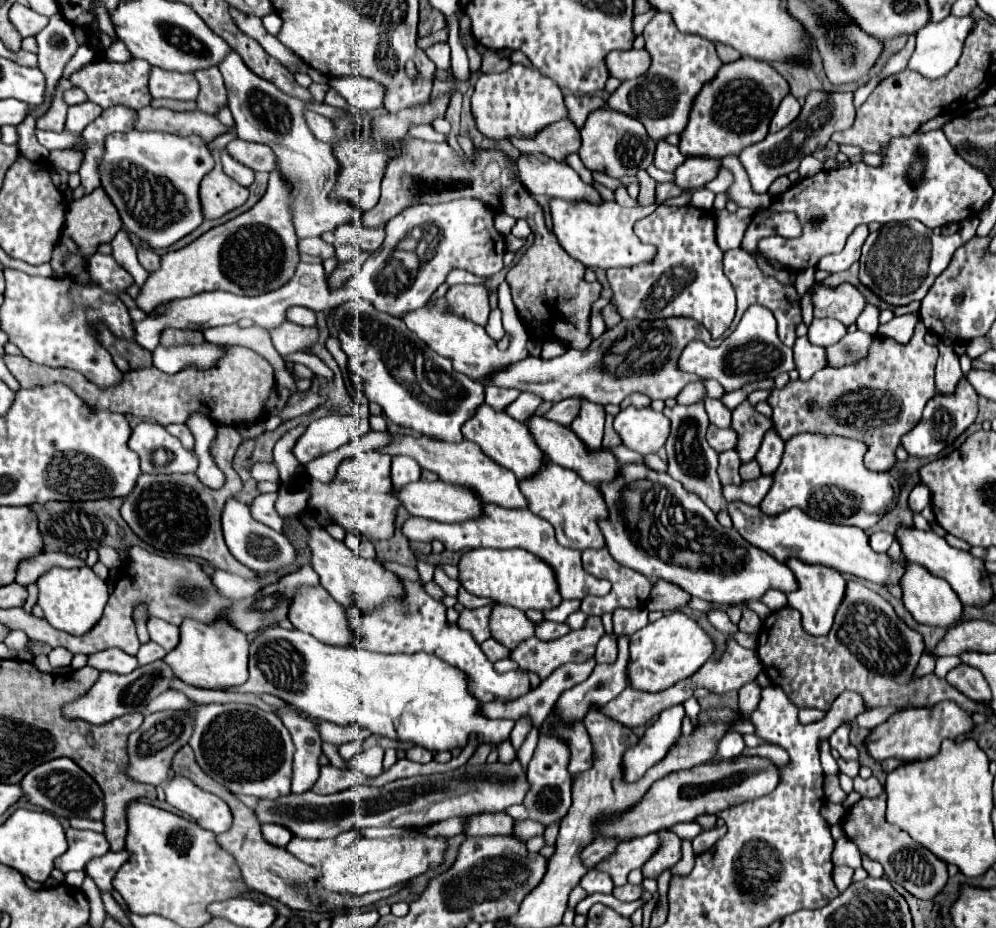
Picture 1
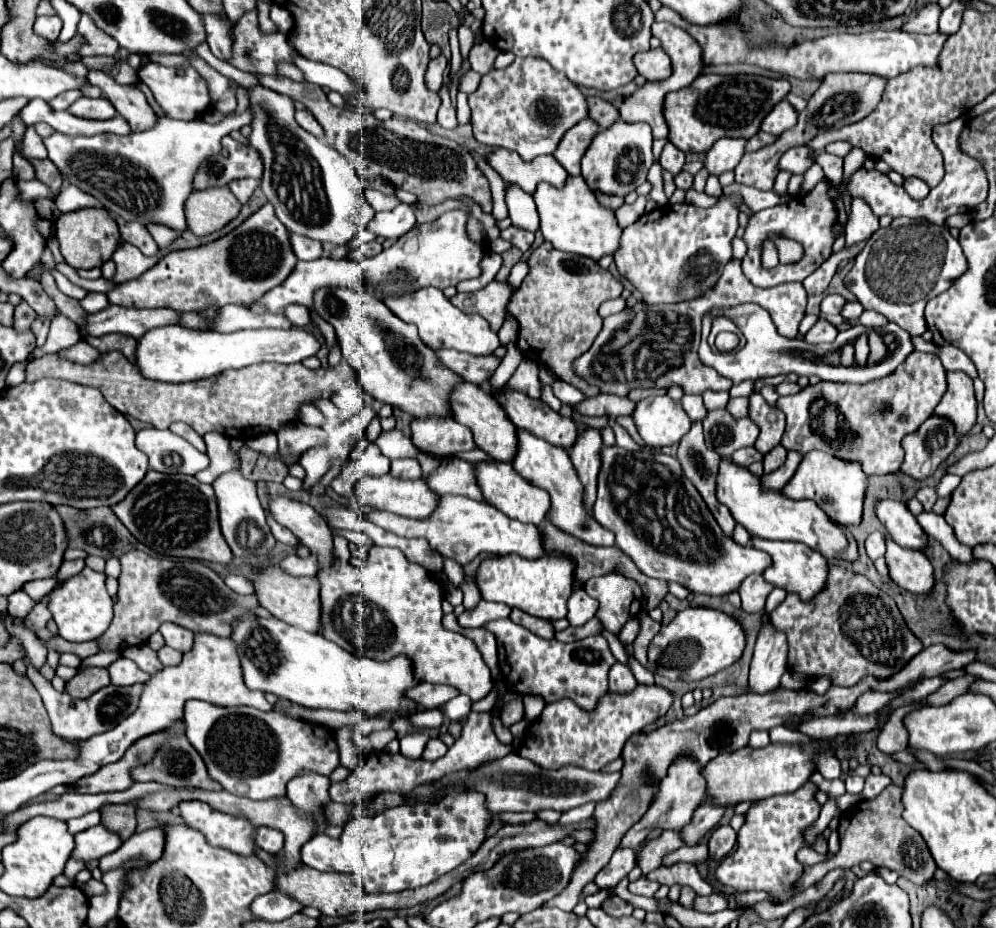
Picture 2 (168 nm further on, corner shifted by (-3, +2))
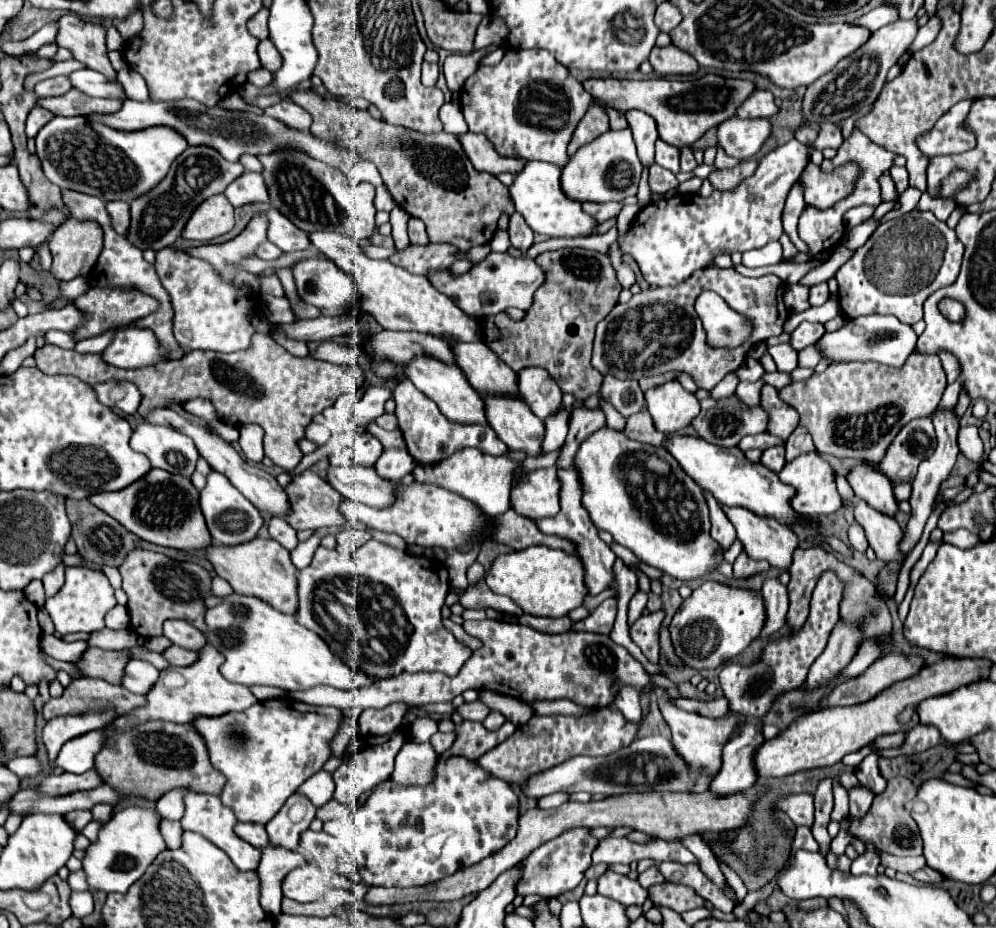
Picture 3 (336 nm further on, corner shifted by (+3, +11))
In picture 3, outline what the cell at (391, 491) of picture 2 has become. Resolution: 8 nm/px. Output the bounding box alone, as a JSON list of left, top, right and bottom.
[327,465,413,507]

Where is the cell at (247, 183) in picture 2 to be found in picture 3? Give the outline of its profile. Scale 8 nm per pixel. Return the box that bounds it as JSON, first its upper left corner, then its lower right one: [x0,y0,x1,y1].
[225,173,269,207]

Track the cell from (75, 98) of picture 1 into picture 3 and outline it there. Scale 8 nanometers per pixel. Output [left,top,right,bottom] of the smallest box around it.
[35,75,71,97]

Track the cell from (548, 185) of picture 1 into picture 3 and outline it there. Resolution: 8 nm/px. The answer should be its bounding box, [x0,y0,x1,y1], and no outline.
[457,131,525,175]

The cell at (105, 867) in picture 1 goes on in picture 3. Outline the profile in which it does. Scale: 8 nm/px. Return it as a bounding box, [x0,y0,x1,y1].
[159,819,183,849]

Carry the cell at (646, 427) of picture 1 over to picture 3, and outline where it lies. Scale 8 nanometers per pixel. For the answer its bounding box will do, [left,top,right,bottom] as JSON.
[645,379,699,435]

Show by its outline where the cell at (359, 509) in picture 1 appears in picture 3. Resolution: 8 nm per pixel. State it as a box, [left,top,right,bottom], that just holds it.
[351,431,383,467]

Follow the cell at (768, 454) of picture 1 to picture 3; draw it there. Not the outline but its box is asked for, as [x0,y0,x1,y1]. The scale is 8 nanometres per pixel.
[761,447,785,473]

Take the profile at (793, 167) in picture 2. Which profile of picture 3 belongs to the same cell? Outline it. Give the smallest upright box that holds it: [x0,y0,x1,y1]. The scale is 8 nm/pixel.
[621,123,843,287]

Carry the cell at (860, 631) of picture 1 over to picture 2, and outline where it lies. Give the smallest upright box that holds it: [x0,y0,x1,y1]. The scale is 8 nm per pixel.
[769,564,923,686]

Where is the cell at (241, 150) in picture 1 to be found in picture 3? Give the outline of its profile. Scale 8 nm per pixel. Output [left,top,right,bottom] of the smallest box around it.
[127,147,245,249]

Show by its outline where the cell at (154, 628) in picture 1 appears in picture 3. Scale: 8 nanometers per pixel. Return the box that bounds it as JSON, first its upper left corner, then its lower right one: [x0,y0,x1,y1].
[163,621,207,651]

